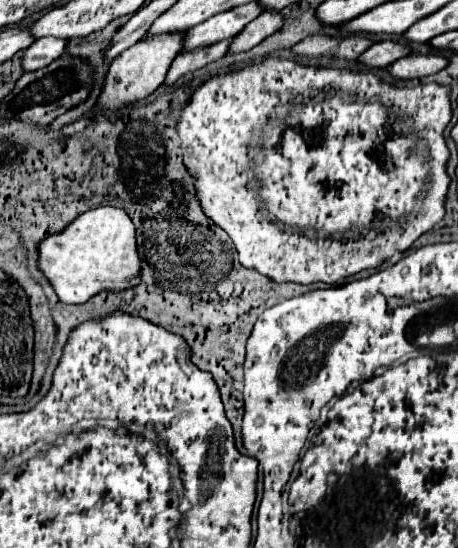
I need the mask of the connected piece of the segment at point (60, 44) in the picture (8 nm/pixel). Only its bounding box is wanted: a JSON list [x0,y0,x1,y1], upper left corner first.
[22,36,68,72]

